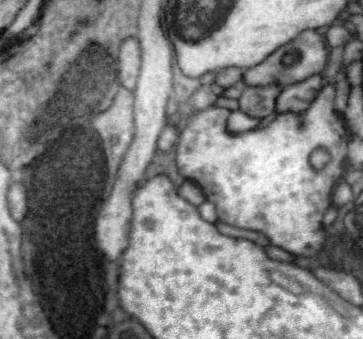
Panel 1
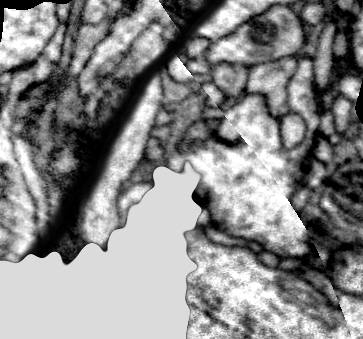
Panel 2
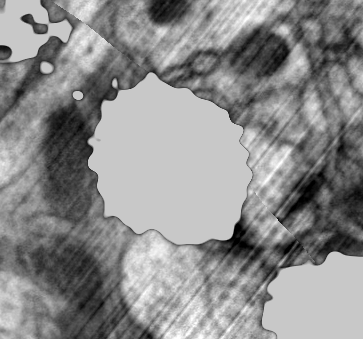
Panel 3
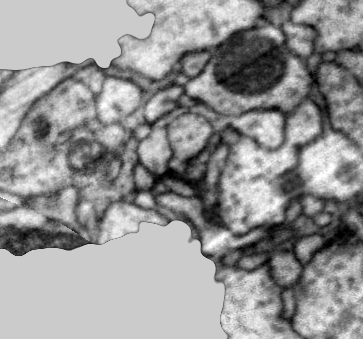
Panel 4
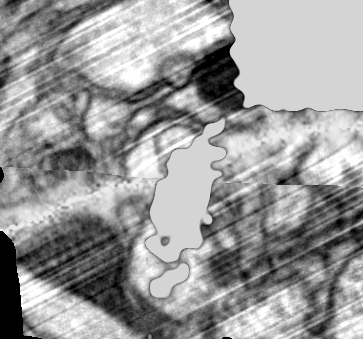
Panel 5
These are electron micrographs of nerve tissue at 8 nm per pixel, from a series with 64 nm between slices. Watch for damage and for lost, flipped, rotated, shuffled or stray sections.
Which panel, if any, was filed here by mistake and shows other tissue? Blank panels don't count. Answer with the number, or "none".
none

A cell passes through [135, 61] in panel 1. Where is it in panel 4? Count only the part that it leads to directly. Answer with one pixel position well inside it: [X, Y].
[120, 98]

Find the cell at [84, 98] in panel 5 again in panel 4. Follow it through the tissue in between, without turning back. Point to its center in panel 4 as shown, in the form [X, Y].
[94, 77]

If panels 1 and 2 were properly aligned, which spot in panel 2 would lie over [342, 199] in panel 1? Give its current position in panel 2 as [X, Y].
[318, 173]

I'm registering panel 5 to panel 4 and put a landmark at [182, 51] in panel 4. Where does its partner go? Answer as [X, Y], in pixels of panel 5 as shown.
[170, 62]

